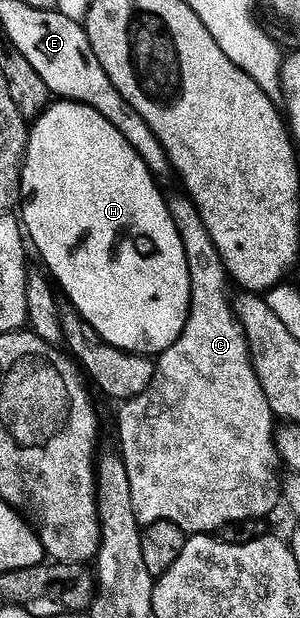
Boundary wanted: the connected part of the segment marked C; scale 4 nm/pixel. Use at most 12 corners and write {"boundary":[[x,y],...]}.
{"boundary":[[184,192],[189,315],[117,410],[142,527],[282,501],[275,415]]}

